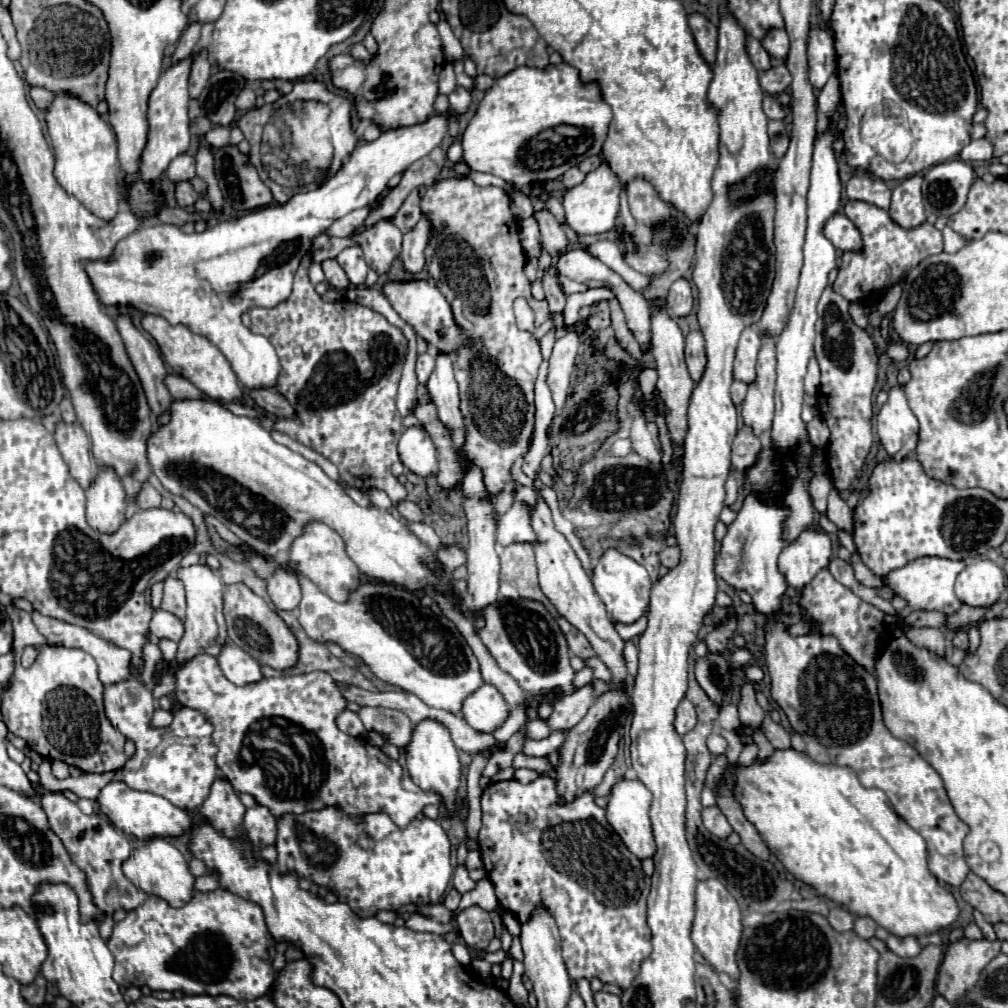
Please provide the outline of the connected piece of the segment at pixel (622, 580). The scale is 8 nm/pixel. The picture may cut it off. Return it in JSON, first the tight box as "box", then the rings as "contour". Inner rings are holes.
{"box":[592,548,650,624],"contour":[[[608,548],[602,558],[598,560],[598,564],[592,570],[592,584],[598,592],[598,596],[602,598],[602,602],[606,604],[608,614],[612,616],[614,622],[620,624],[632,624],[636,622],[644,610],[648,608],[648,600],[650,600],[650,576],[646,572],[644,566],[640,566],[638,562],[634,562],[632,558],[624,556],[622,552]]]}

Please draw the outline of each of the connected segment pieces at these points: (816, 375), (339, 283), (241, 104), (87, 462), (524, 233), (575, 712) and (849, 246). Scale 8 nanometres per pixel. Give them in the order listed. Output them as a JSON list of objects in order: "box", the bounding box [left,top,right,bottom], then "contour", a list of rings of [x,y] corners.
[{"box":[804,356,820,396],"contour":[[[812,356],[810,362],[808,362],[808,374],[806,374],[806,378],[804,378],[804,388],[806,388],[806,392],[808,392],[810,396],[816,396],[818,386],[820,386],[820,368],[818,368],[816,356]]]},{"box":[322,258,350,290],"contour":[[[330,258],[330,260],[324,260],[322,262],[322,270],[324,270],[324,276],[326,276],[326,282],[334,288],[334,290],[346,290],[350,286],[350,280],[346,278],[342,266]]]},{"box":[236,88,256,110],"contour":[[[244,88],[236,98],[236,108],[238,110],[248,110],[248,108],[254,106],[254,102],[256,102],[256,94],[252,92],[252,88]]]},{"box":[54,420,98,488],"contour":[[[60,420],[56,424],[54,438],[64,462],[70,468],[70,474],[80,482],[82,488],[88,488],[88,484],[94,480],[98,472],[98,464],[94,462],[94,458],[90,458],[90,442],[82,426],[66,424]]]},{"box":[520,218,540,258],"contour":[[[526,218],[520,222],[520,242],[528,258],[538,258],[540,254],[540,232],[534,218]]]},{"box":[546,684,594,732],"contour":[[[586,684],[584,688],[560,698],[558,702],[554,702],[552,714],[546,720],[548,728],[552,732],[568,732],[570,728],[574,728],[584,718],[592,700],[594,700],[594,696],[592,696],[590,684]]]},{"box":[822,214,862,250],"contour":[[[834,214],[822,228],[822,234],[840,250],[860,250],[862,240],[858,228],[842,214]]]}]

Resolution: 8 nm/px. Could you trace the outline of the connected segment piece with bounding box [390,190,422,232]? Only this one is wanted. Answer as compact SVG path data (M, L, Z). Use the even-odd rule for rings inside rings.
M414 190L414 192L406 198L406 202L404 202L402 208L398 210L398 214L396 214L394 218L390 218L402 232L410 232L410 230L418 224L418 220L422 218L422 212L420 212L418 202L420 202L418 190Z

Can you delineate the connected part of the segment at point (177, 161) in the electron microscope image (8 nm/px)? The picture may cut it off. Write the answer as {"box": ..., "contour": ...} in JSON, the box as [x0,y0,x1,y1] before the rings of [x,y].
{"box":[166,154,196,184],"contour":[[[180,154],[180,156],[174,158],[172,164],[168,166],[166,176],[168,176],[168,180],[170,180],[172,184],[192,180],[192,178],[196,176],[196,172],[194,172],[194,158],[188,156],[188,154]]]}

